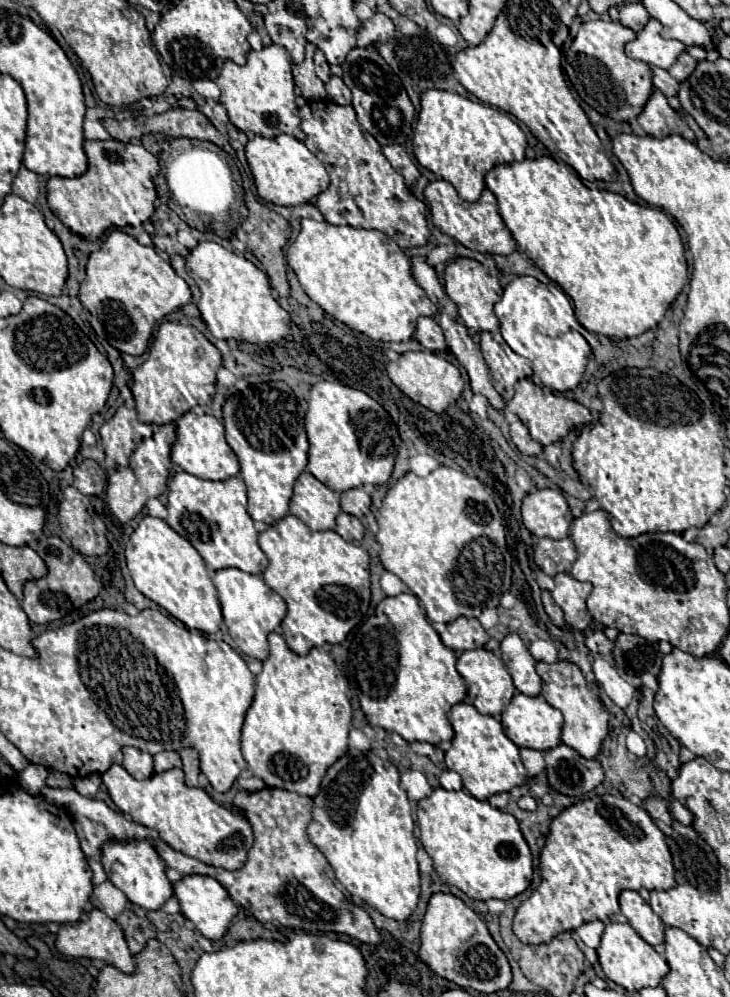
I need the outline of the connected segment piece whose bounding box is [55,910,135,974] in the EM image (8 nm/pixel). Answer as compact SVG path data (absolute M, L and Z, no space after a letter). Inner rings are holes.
M91 910L89 918L85 922L77 922L77 924L63 924L59 934L57 934L57 950L65 956L71 958L91 958L91 960L103 960L107 964L117 966L121 972L131 974L135 970L135 962L133 962L133 954L127 946L123 928L109 918L105 912L101 910Z

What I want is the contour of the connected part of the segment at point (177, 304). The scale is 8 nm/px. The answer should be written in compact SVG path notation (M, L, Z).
M111 230L101 248L89 256L79 298L91 314L89 324L99 338L125 354L141 356L147 350L153 326L167 314L187 306L191 302L191 290L155 248L139 244L121 230Z

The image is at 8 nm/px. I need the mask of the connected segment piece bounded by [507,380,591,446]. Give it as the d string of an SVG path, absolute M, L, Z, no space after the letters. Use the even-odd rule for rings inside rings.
M519 380L519 384L515 386L515 396L507 402L507 410L519 416L519 420L527 426L529 434L543 446L553 444L565 438L573 428L581 428L591 422L591 414L581 402L571 400L563 394L553 394L549 388L537 386L531 380Z

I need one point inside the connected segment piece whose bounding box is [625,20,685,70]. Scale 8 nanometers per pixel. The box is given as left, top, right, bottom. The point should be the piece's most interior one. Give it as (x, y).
(649, 47)

